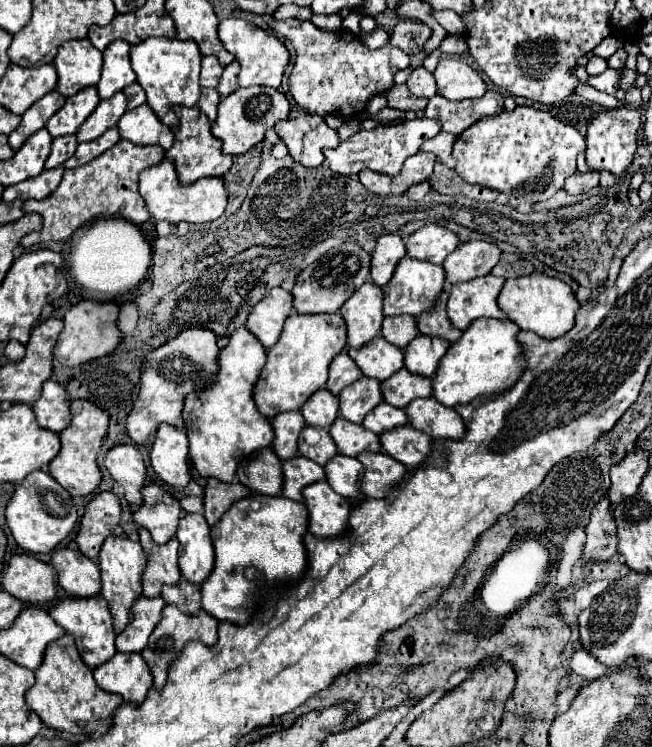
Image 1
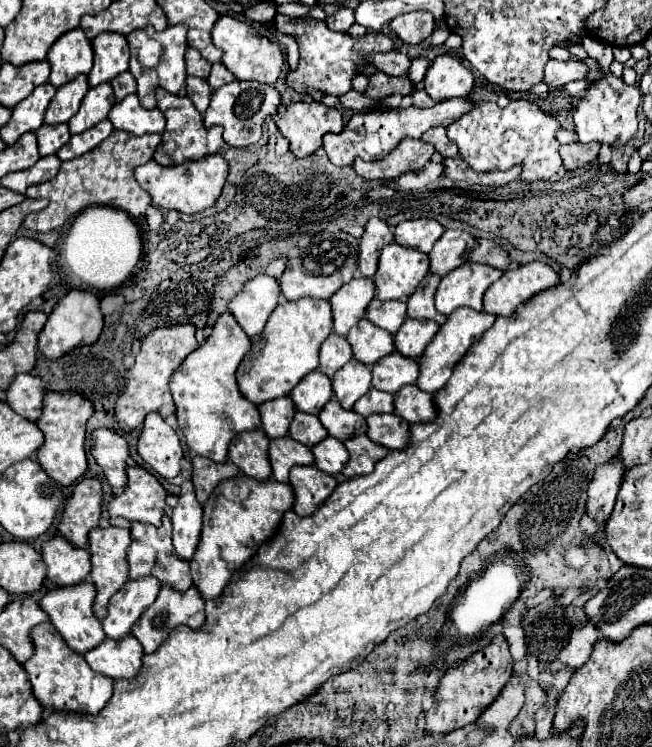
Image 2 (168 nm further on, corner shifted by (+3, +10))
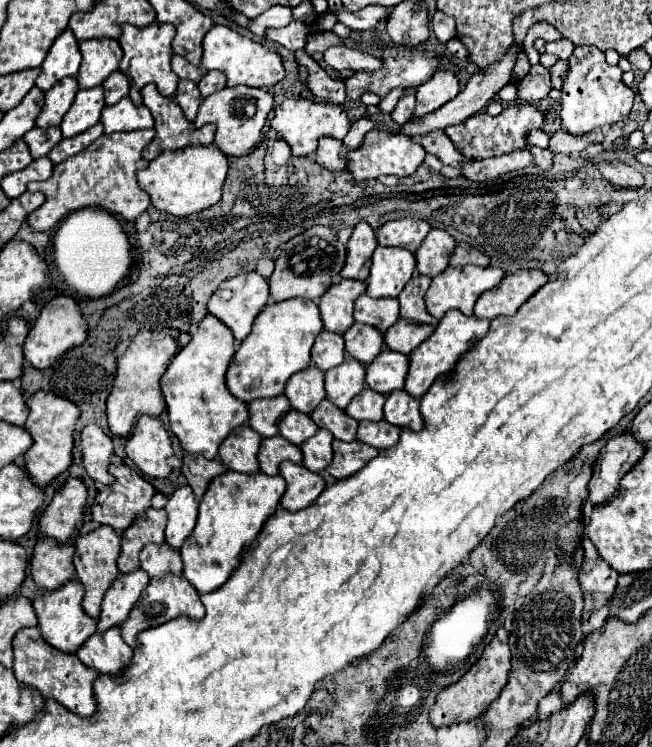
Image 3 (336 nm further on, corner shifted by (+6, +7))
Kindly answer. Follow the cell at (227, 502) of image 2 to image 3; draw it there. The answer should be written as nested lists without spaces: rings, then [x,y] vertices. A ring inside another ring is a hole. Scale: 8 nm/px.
[[[227,471],[225,475],[215,477],[211,481],[199,505],[197,525],[181,547],[181,557],[185,567],[183,575],[201,595],[219,589],[237,569],[243,549],[253,543],[263,523],[277,511],[285,489],[287,483],[281,475],[269,477],[261,471],[255,475]]]

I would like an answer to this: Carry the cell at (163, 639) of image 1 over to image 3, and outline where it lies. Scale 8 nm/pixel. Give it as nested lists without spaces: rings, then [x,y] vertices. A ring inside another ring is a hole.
[[[167,575],[167,577],[161,577],[161,579],[151,579],[151,583],[143,591],[141,599],[135,603],[129,619],[121,625],[121,635],[123,635],[125,643],[135,649],[135,647],[139,647],[137,635],[141,631],[151,629],[151,627],[159,627],[159,625],[163,625],[163,623],[167,623],[171,619],[181,617],[181,615],[185,615],[185,617],[189,617],[193,621],[199,621],[199,619],[205,617],[205,607],[199,601],[197,589],[185,577],[177,577],[177,575]]]

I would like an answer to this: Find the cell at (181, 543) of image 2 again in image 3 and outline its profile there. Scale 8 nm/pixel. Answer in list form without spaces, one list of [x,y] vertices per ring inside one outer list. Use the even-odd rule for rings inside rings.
[[[189,485],[175,489],[173,497],[165,505],[165,511],[169,517],[165,527],[165,541],[173,549],[179,549],[197,523],[197,501],[193,489]]]

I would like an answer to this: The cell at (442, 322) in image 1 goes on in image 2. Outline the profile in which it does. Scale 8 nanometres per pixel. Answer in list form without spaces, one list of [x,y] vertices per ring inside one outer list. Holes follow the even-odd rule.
[[[428,274],[426,280],[416,288],[416,292],[408,298],[408,316],[410,318],[422,318],[422,320],[434,320],[440,326],[446,322],[446,316],[440,314],[434,308],[434,292],[438,288],[440,276]]]

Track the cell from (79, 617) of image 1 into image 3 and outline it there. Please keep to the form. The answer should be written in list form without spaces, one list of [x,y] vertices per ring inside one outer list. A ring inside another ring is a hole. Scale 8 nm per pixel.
[[[71,579],[69,583],[65,583],[61,589],[57,591],[49,591],[49,593],[43,593],[39,595],[35,601],[33,601],[33,607],[37,611],[37,617],[39,617],[39,629],[41,629],[41,635],[43,639],[57,647],[59,651],[65,651],[65,653],[75,653],[95,631],[97,631],[97,621],[91,619],[81,603],[83,603],[83,583],[79,579]]]

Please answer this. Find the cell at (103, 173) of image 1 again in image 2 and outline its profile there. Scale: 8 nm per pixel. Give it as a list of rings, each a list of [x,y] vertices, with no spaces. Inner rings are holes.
[[[114,130],[102,144],[98,144],[88,154],[62,162],[56,180],[28,188],[28,198],[48,198],[48,206],[36,216],[26,216],[24,226],[36,232],[50,232],[54,228],[60,228],[70,216],[88,206],[112,206],[128,212],[130,216],[142,216],[152,200],[150,194],[138,186],[134,178],[134,168],[152,160],[152,154],[160,140],[160,134],[134,136],[122,130]]]

